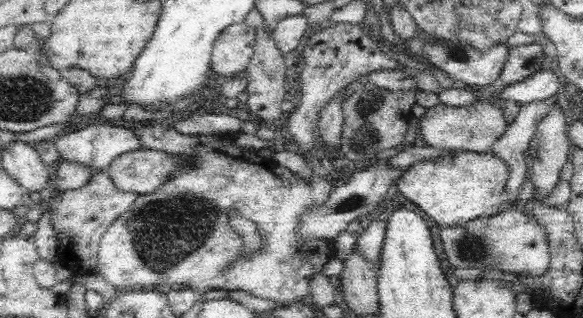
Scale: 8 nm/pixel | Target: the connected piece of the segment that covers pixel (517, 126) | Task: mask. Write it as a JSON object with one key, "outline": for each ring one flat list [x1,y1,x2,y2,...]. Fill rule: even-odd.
{"outline":[[552,95,542,101,522,105,516,119,507,125,506,131,491,145,490,152,498,156,509,169,505,185,508,193,517,194,528,178,528,163,524,159,530,141,535,137,538,122,550,111,557,97]]}

